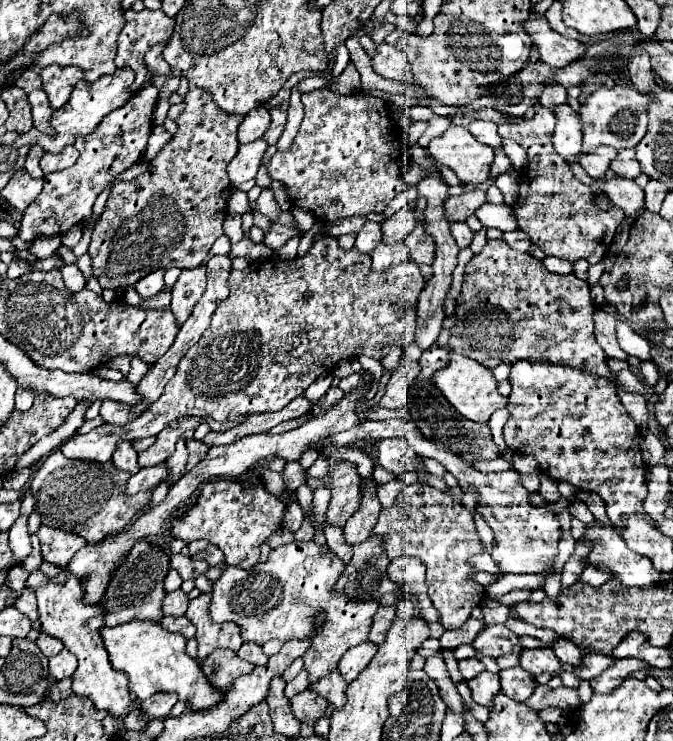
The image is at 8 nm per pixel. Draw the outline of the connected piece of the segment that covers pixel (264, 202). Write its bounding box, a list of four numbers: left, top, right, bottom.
[249,189,281,217]

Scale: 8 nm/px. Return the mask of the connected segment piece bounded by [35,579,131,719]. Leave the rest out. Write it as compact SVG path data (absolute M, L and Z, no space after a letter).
M67 579L65 585L51 581L43 587L39 587L39 591L35 591L35 595L37 595L37 603L39 603L39 621L43 625L43 631L47 635L63 641L63 645L79 661L79 665L71 677L73 679L73 693L87 695L95 701L95 707L105 709L119 719L125 719L127 707L131 703L127 675L123 675L121 671L115 671L109 663L109 655L107 655L107 651L103 647L103 639L99 635L99 627L105 625L99 605L87 607L83 603L83 591L81 591L77 579Z

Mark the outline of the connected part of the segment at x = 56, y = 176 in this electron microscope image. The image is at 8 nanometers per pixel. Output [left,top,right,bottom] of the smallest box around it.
[19,85,157,241]

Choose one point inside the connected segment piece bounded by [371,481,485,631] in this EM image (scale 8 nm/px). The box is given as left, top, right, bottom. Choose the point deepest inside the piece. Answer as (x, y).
(429, 524)

